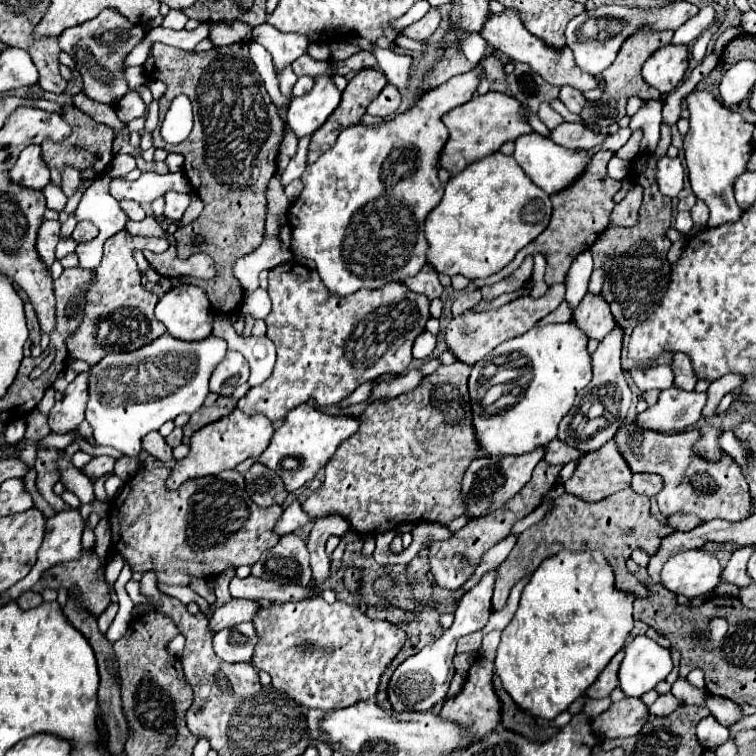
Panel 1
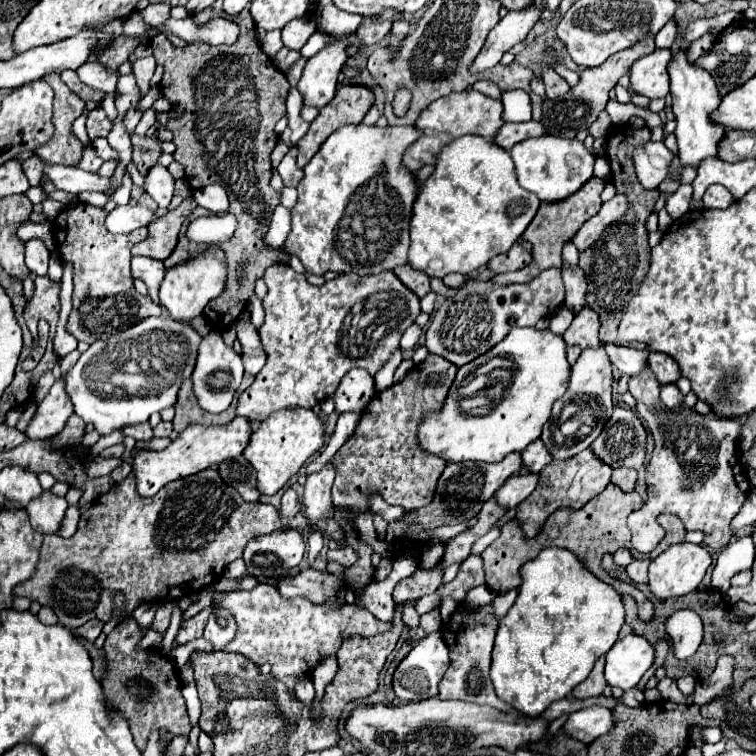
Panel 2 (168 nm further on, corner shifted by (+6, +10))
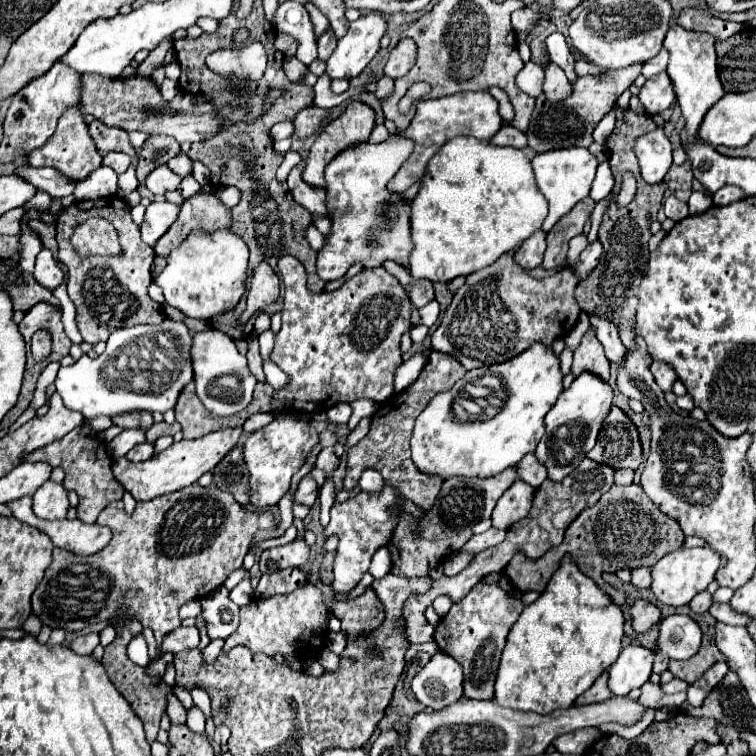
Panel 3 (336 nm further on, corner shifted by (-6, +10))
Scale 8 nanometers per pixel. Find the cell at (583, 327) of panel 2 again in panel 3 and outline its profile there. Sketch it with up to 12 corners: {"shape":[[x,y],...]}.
{"shape":[[592,328],[574,352],[572,374],[592,372],[604,382],[610,362]]}

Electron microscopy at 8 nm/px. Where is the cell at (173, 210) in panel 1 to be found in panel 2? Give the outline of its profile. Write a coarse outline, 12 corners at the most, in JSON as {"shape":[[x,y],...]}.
{"shape":[[156,164],[146,174],[146,192],[166,208],[174,194],[168,168]]}

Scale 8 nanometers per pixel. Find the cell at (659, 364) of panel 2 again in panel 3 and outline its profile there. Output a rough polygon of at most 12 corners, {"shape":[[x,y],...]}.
{"shape":[[652,362],[656,384],[670,392],[676,372],[664,362]]}

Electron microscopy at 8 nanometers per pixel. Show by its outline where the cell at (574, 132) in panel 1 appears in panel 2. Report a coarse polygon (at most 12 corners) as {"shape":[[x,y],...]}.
{"shape":[[530,120],[508,122],[500,128],[494,142],[504,150],[514,144],[544,136],[548,128]]}

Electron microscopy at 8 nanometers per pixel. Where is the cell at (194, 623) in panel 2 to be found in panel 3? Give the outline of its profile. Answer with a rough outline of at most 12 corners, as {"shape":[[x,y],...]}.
{"shape":[[176,628],[160,650],[178,654],[198,646],[198,628]]}

